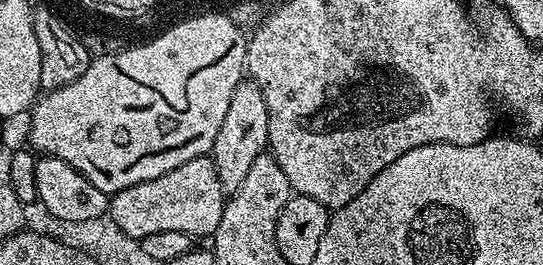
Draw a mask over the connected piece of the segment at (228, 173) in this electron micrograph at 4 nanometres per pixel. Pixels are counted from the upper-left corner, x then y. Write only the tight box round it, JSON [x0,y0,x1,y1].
[210,79,270,194]

